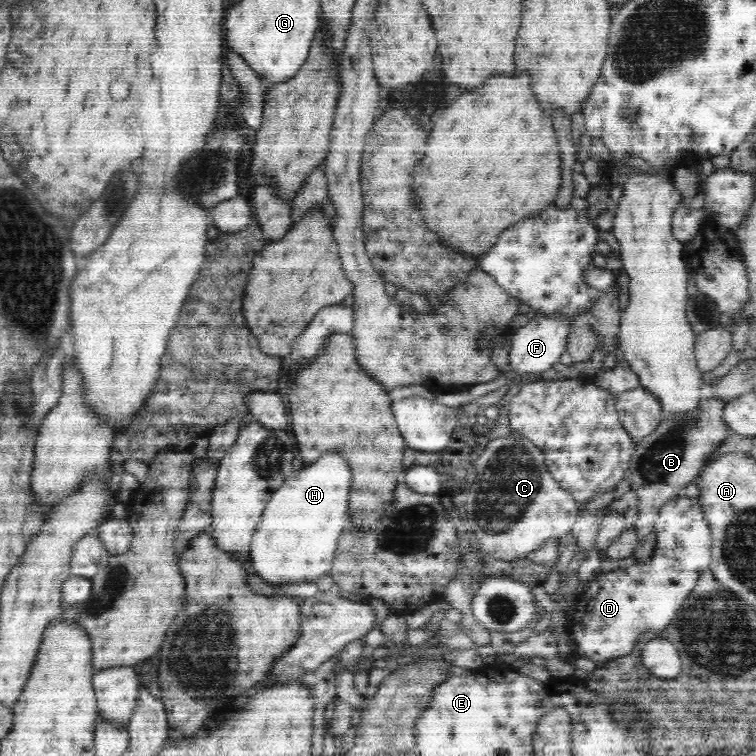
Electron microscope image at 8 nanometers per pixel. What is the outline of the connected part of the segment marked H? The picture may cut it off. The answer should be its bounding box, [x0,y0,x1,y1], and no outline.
[252,454,352,584]

